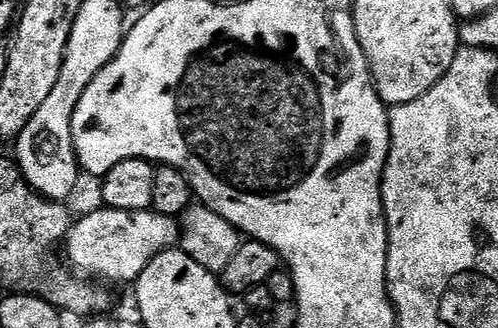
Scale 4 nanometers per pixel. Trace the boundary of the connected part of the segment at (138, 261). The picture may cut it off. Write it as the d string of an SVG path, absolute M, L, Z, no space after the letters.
M99 206L96 212L91 212L80 220L78 217L72 223L65 241L66 263L84 277L94 278L108 285L130 285L138 280L145 266L149 266L149 262L153 262L157 254L176 247L180 240L181 224L176 217L157 214L153 210L130 212Z

